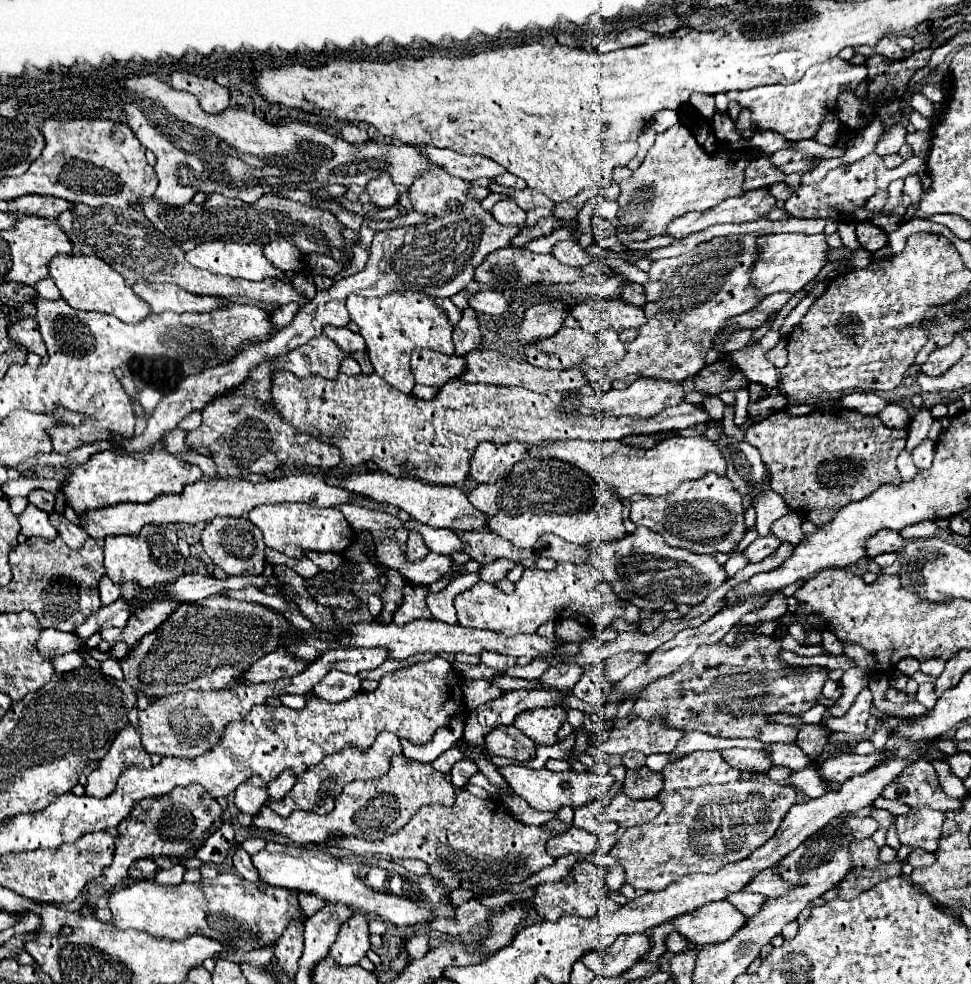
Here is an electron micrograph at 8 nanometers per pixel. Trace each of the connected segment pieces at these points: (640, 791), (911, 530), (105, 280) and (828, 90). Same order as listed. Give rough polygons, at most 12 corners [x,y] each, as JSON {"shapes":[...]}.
{"shapes":[[[647,765],[627,769],[623,793],[633,799],[655,797],[663,775]],[[935,521],[907,526],[901,535],[906,540],[927,538],[937,531]],[[99,257],[49,263],[63,299],[139,323],[151,307]],[[841,57],[791,87],[739,91],[753,129],[813,139],[839,93],[867,79]]]}

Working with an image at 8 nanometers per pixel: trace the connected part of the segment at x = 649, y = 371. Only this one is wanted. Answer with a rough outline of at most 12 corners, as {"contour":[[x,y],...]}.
{"contour":[[753,235],[651,265],[647,323],[607,377],[683,381],[761,301]]}

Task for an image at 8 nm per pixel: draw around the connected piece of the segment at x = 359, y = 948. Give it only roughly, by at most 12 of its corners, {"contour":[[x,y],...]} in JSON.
{"contour":[[355,913],[341,925],[329,957],[355,965],[371,943],[367,917]]}

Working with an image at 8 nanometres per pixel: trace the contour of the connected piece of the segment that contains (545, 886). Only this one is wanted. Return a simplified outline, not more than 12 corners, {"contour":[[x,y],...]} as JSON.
{"contour":[[579,861],[573,881],[535,887],[541,921],[593,917],[611,889],[595,861]]}

